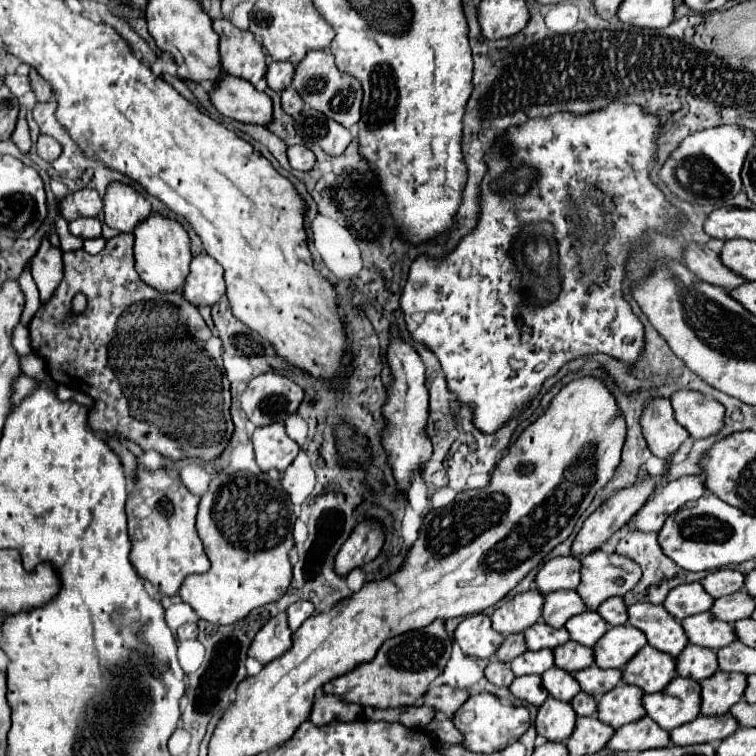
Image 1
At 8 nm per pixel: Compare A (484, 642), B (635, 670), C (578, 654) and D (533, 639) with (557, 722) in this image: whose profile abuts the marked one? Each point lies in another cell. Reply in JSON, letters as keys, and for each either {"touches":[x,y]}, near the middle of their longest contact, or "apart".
{"A":"apart","B":"apart","C":"apart","D":"apart"}

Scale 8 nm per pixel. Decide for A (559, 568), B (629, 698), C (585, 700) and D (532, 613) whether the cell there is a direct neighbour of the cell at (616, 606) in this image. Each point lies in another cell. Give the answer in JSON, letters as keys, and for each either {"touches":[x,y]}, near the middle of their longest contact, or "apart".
{"A":"apart","B":"apart","C":"apart","D":"apart"}

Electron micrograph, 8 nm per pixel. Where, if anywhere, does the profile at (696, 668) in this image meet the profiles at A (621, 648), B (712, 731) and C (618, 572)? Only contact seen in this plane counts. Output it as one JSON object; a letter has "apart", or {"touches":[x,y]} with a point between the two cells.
{"A":"apart","B":"apart","C":"apart"}

